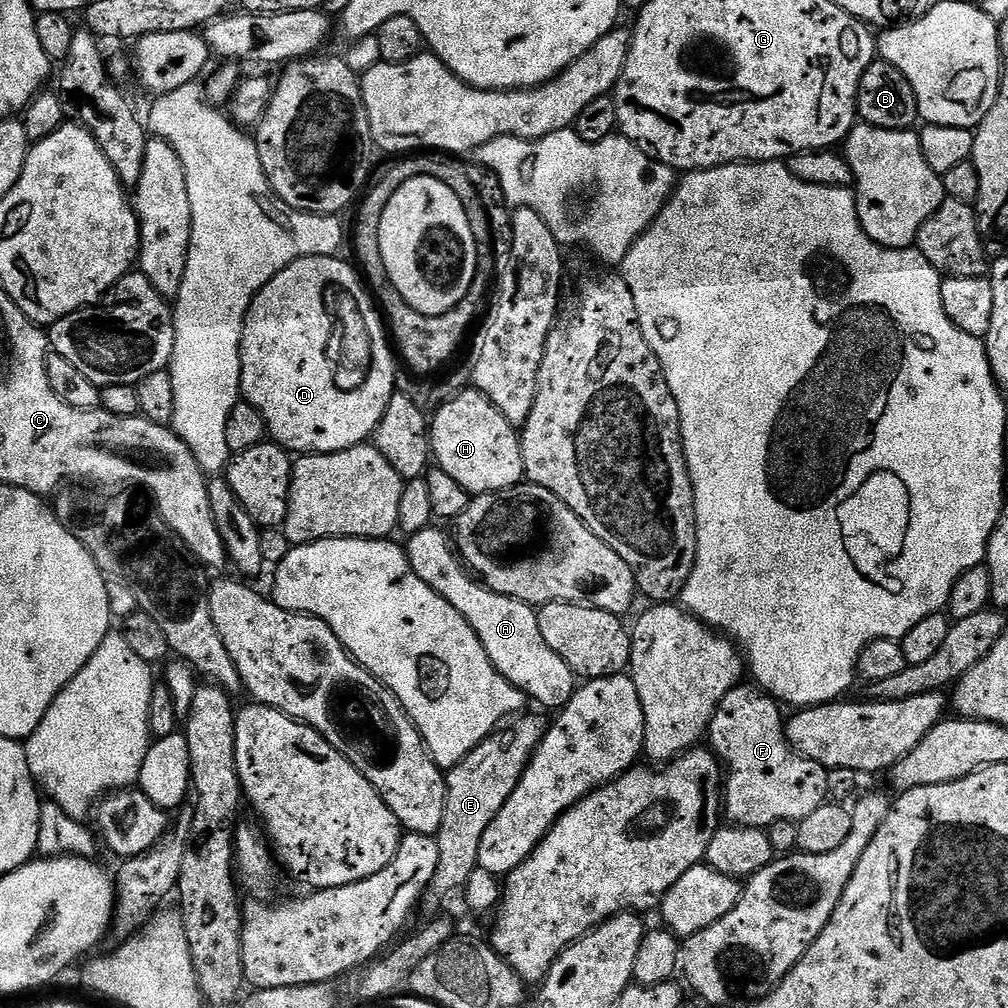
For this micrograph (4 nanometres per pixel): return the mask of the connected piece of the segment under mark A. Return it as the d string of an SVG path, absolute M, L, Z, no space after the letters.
M433 526L407 537L406 551L414 574L418 574L430 590L446 598L446 602L450 602L450 606L470 622L474 634L478 634L478 642L482 642L482 650L486 650L486 658L490 658L494 670L498 670L506 682L522 690L529 701L537 700L544 708L565 708L577 690L578 678L570 666L566 666L550 646L546 646L542 630L538 630L537 609L531 604L492 592L473 579L458 559L449 533L447 536L439 527Z

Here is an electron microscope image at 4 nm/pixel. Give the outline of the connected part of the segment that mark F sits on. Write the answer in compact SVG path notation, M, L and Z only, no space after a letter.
M737 686L722 698L718 710L712 716L706 737L711 751L716 753L721 765L726 766L726 779L722 784L722 808L733 825L742 828L768 829L774 822L783 820L799 821L806 818L806 814L814 814L818 806L828 800L826 778L828 769L818 762L800 756L792 749L788 742L788 733L783 719L776 716L740 716L740 708L768 708L774 704L773 697L767 692L755 687Z

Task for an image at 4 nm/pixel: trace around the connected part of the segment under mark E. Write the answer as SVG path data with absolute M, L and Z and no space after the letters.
M517 715L511 722L497 728L474 750L470 750L470 754L466 754L458 766L447 769L446 806L442 814L442 826L435 834L438 870L434 872L422 901L422 908L432 912L428 914L439 913L440 903L447 896L455 892L457 895L463 890L470 882L470 874L480 867L478 850L482 847L482 834L486 834L486 826L498 818L498 810L506 806L506 798L514 794L514 786L518 786L546 731L546 720L528 715Z

